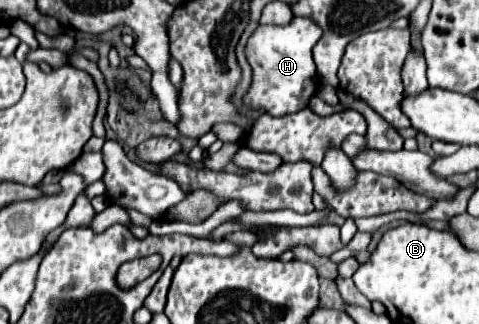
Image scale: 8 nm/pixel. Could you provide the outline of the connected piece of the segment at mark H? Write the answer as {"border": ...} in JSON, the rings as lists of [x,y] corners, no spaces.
{"border":[[[295,17],[287,25],[259,25],[249,37],[245,55],[253,67],[253,87],[245,103],[261,107],[269,115],[289,115],[309,105],[311,95],[317,91],[317,71],[313,61],[313,45],[319,41],[321,29],[305,17]]]}

